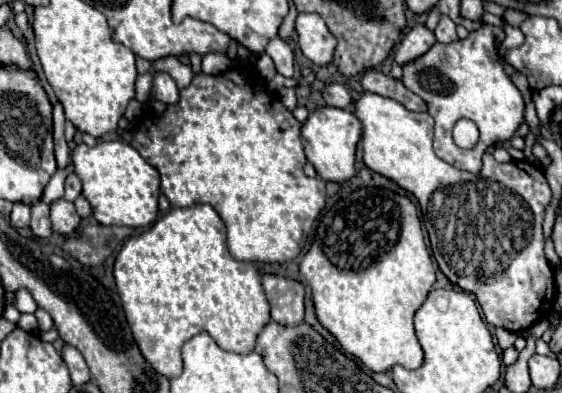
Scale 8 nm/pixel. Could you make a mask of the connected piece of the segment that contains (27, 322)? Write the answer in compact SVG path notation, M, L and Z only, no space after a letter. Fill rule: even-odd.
M24 313L24 315L20 315L20 319L18 319L18 327L20 329L24 329L24 331L28 331L28 333L32 333L32 335L38 335L38 321L36 321L36 317L34 315L30 315L30 313Z

